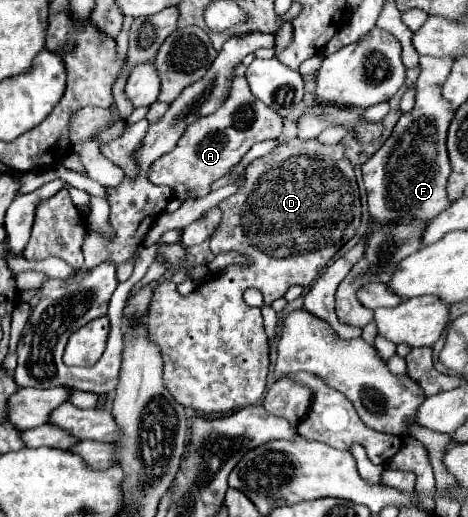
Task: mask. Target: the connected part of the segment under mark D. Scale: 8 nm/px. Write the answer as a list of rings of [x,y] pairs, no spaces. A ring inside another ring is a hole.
[[[298,137],[282,139],[268,155],[254,159],[246,169],[244,185],[234,195],[220,201],[218,207],[222,209],[222,223],[210,239],[210,251],[214,255],[238,251],[240,255],[250,257],[252,263],[230,265],[188,295],[180,295],[172,281],[164,281],[154,291],[148,315],[148,339],[160,347],[164,359],[164,387],[180,405],[192,407],[202,415],[256,405],[266,389],[270,365],[268,335],[264,333],[260,309],[246,305],[242,293],[254,287],[264,295],[264,301],[272,305],[272,301],[282,297],[290,285],[310,287],[338,249],[354,237],[362,215],[354,167],[344,155],[344,145],[324,145],[318,139]]]

